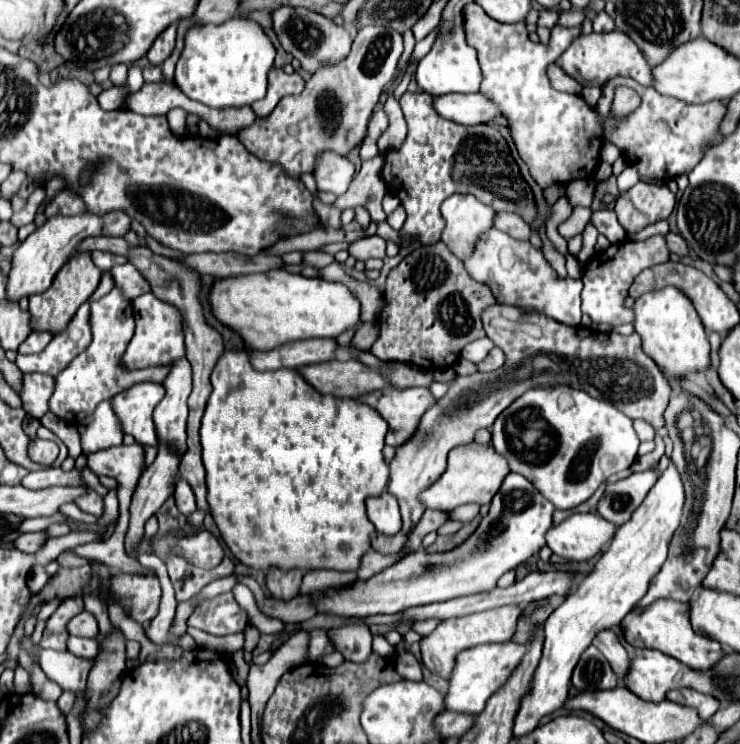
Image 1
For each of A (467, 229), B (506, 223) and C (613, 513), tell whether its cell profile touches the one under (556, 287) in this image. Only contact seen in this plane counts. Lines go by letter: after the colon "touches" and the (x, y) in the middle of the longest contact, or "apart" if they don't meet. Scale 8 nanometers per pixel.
A: touches (477, 241)
B: touches (509, 234)
C: apart

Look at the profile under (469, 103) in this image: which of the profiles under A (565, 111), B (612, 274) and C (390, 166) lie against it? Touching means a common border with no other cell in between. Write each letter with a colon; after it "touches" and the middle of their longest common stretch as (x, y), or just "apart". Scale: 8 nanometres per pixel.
A: touches (492, 101)
B: apart
C: touches (451, 119)

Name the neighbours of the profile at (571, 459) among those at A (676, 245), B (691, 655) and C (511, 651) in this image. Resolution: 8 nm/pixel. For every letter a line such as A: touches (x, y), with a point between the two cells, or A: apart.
A: apart
B: apart
C: apart

